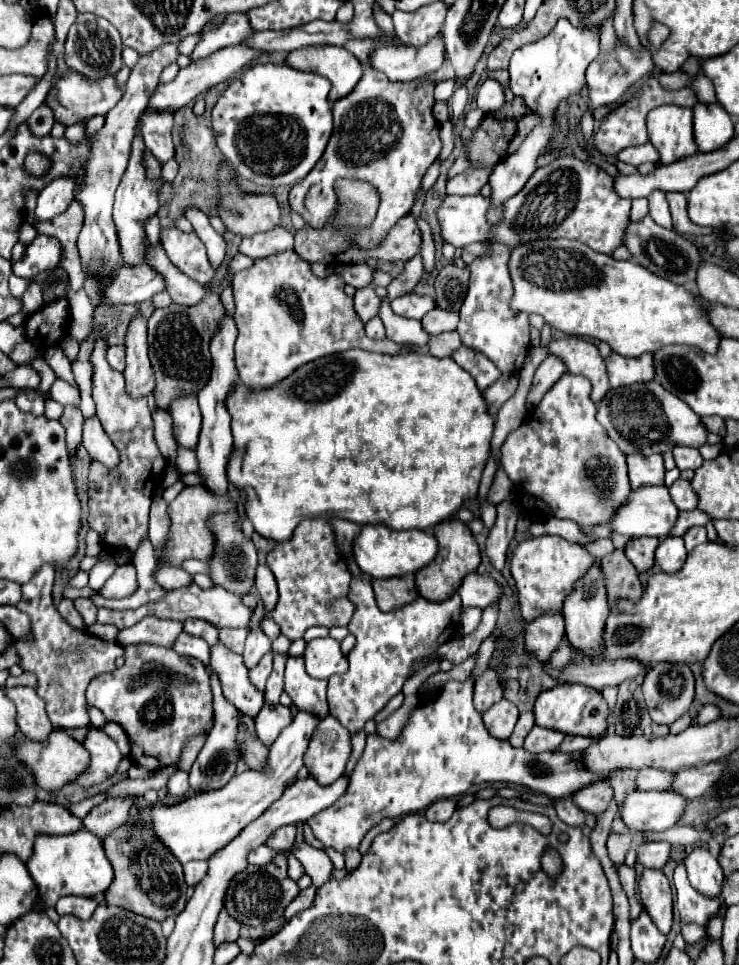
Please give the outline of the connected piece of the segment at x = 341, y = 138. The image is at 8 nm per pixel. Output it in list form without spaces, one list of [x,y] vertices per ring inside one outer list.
[[[366,65],[364,67],[364,75],[358,81],[358,85],[354,87],[354,91],[350,95],[346,95],[344,99],[334,103],[334,133],[332,139],[324,151],[324,155],[320,157],[320,163],[316,163],[316,167],[302,179],[298,181],[292,191],[290,191],[290,205],[292,211],[296,211],[306,225],[314,227],[314,229],[322,229],[326,225],[330,225],[330,221],[336,217],[338,211],[338,195],[334,189],[334,181],[336,179],[360,179],[370,183],[380,197],[380,207],[376,213],[370,227],[355,230],[350,228],[348,235],[361,249],[373,249],[380,245],[384,240],[386,231],[404,215],[410,213],[412,203],[414,203],[414,195],[420,187],[420,181],[426,173],[426,169],[436,161],[438,153],[440,153],[440,137],[438,137],[438,123],[432,115],[432,87],[434,83],[418,79],[418,81],[390,81],[386,75],[382,75],[380,71],[376,71],[374,67]]]

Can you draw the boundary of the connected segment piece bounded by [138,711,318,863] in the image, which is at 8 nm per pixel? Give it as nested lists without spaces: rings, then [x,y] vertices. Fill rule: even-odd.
[[[298,711],[292,725],[288,725],[280,737],[272,743],[270,753],[266,757],[266,765],[260,771],[244,771],[236,773],[228,785],[216,791],[206,791],[200,795],[190,795],[188,799],[172,805],[162,807],[156,805],[154,809],[144,809],[138,813],[138,823],[154,825],[156,837],[170,847],[172,855],[178,857],[180,863],[192,859],[208,859],[226,843],[230,843],[250,821],[260,817],[290,785],[298,771],[304,767],[304,751],[308,747],[310,735],[316,729],[318,719],[304,711]]]

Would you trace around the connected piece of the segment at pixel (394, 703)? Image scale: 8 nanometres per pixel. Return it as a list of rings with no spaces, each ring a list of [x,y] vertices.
[[[402,692],[398,693],[396,696],[394,696],[387,704],[386,706],[376,714],[374,717],[374,720],[376,723],[380,723],[384,721],[387,717],[389,717],[396,709],[398,709],[404,701],[404,695]]]

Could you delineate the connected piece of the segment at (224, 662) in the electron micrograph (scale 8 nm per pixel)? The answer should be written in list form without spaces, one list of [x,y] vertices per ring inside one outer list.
[[[216,643],[212,647],[212,659],[210,669],[220,677],[224,697],[242,713],[248,717],[256,717],[260,709],[264,707],[266,699],[264,693],[258,691],[250,679],[248,669],[244,667],[244,661],[240,655],[228,651],[222,643]]]

